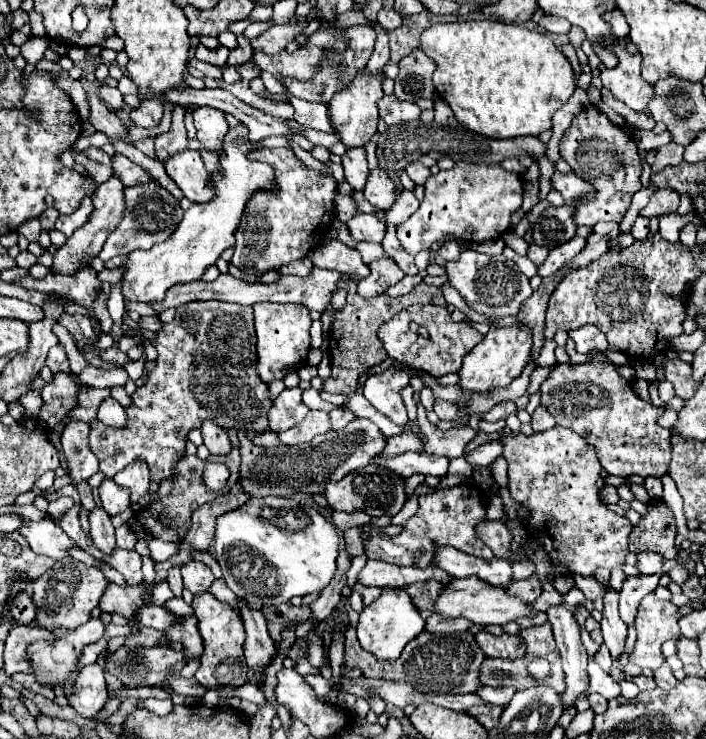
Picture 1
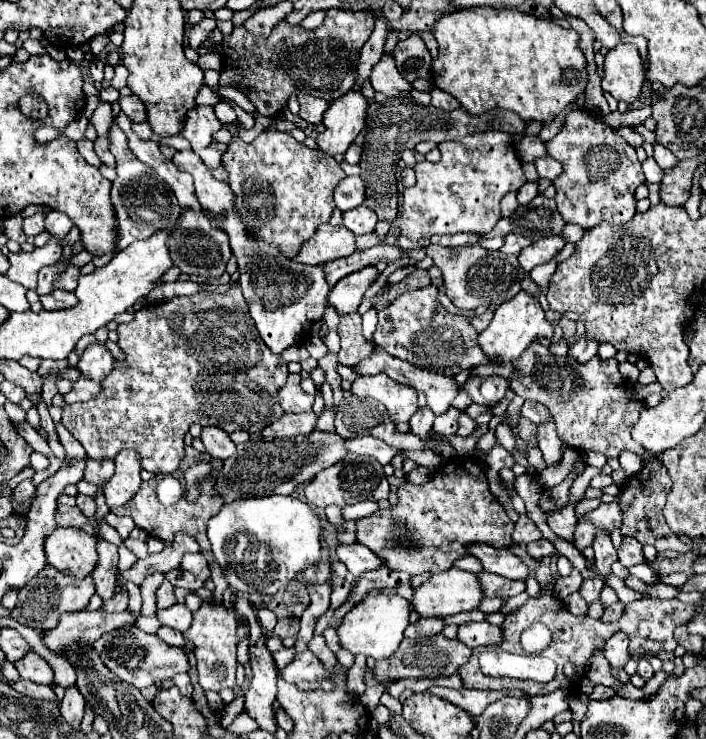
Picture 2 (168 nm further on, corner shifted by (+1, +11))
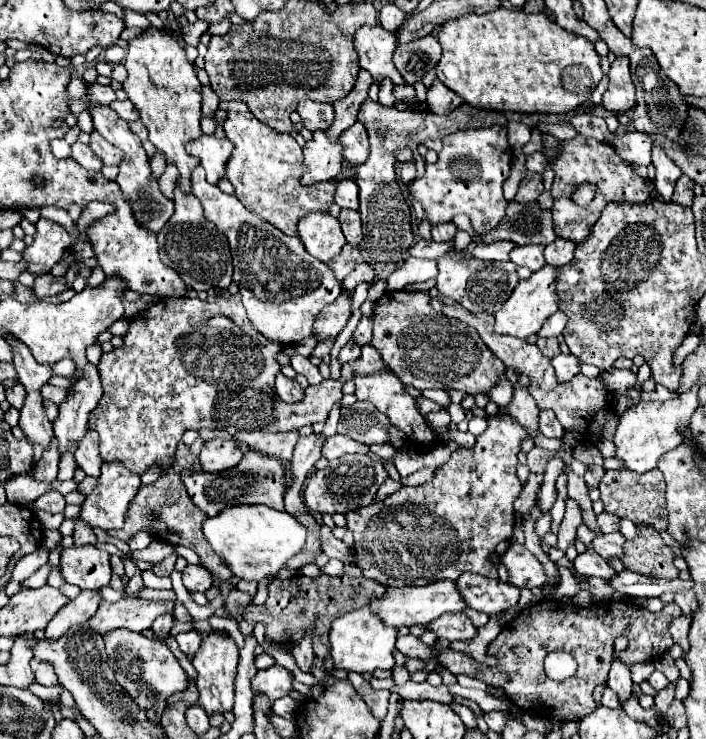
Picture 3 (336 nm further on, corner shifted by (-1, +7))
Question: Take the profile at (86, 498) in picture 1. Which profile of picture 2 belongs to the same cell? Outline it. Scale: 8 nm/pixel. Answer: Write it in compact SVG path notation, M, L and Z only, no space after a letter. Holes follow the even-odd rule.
M78 492L78 496L76 496L76 506L84 512L84 516L94 516L94 512L96 512L96 504L94 504L94 498L92 496L86 496L86 494L80 494Z

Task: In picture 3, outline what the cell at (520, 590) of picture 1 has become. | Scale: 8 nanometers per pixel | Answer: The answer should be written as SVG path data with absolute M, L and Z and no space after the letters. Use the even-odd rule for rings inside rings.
M462 572L462 576L456 580L456 588L468 608L488 616L508 610L520 598L520 588L514 584L490 580L486 576L474 576L472 572Z

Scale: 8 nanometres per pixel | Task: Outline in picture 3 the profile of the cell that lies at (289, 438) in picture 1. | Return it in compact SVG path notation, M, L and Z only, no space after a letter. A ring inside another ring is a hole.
M298 430L286 434L266 434L266 432L236 432L232 436L236 442L246 444L250 450L260 452L270 458L278 458L282 462L290 462L294 444L298 442Z

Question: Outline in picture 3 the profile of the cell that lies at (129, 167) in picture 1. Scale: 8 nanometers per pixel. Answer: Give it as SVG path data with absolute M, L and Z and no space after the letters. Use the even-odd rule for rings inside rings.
M96 130L90 134L90 148L100 156L106 166L118 166L124 160L124 152L104 140L104 136L100 136Z

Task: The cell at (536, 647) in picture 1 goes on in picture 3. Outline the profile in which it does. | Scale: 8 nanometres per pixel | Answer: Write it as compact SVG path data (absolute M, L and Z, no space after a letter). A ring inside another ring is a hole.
M544 600L526 606L514 620L510 620L502 632L488 646L488 654L498 660L494 668L484 666L470 658L464 652L456 652L446 648L440 652L440 664L452 674L470 674L494 688L504 690L510 702L522 712L536 714L546 720L582 720L590 712L598 708L592 698L594 686L604 684L608 678L610 664L614 660L614 640L618 636L626 636L630 646L626 652L616 654L616 658L626 664L650 662L660 658L674 644L668 626L674 618L678 618L678 606L666 604L660 612L650 612L642 606L628 602L594 602L588 608L580 608L576 604L562 604L560 600ZM552 650L564 650L574 656L578 662L578 670L572 678L562 682L554 682L544 674L544 656Z

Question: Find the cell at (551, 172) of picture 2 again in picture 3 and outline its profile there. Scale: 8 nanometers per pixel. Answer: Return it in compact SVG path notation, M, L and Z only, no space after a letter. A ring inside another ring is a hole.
M534 152L534 154L526 156L526 168L532 170L532 172L542 174L544 168L546 168L546 158L544 158L544 154L542 154L542 152Z

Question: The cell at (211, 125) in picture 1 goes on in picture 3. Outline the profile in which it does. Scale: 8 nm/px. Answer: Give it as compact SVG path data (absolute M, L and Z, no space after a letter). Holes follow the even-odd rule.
M202 136L190 144L186 144L186 150L190 156L198 158L202 168L206 170L206 180L210 184L218 184L220 178L226 176L226 162L232 156L234 144L230 144L228 138L214 138L214 136Z

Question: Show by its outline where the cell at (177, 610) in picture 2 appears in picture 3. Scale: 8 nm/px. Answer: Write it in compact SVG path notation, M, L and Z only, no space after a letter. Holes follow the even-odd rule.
M182 632L182 634L176 634L176 642L178 642L180 650L188 656L188 660L192 660L200 648L202 634L200 632Z

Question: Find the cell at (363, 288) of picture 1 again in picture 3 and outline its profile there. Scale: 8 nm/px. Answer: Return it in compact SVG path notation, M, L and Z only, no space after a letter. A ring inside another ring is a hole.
M340 296L330 306L322 308L322 312L316 316L316 322L312 326L312 334L318 338L318 342L324 342L330 336L338 336L340 330L346 326L350 318L350 302L352 296Z

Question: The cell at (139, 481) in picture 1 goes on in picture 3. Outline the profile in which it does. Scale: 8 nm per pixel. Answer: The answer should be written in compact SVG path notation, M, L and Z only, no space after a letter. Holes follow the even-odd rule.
M118 462L102 464L102 474L98 476L98 484L92 490L92 494L88 494L86 502L80 506L78 518L92 528L96 528L96 526L102 530L122 528L124 526L124 512L128 510L128 504L134 498L134 494L138 492L140 484L142 484L140 476L130 472L128 468L124 468L124 464L118 464Z

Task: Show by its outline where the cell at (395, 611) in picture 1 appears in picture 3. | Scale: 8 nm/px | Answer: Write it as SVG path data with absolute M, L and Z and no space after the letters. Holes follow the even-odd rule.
M360 608L354 612L348 612L346 616L340 616L332 624L330 632L330 644L332 644L332 660L334 668L346 670L346 672L374 672L378 668L390 670L394 666L392 650L396 644L396 628L390 628L382 624L376 616L372 616L370 608Z

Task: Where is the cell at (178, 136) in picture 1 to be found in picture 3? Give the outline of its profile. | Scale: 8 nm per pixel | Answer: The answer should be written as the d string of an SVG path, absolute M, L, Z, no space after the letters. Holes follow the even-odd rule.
M168 164L166 166L166 172L160 176L158 184L160 184L160 190L162 194L166 194L168 200L174 198L174 188L176 188L176 178L178 178L178 168L174 164Z

